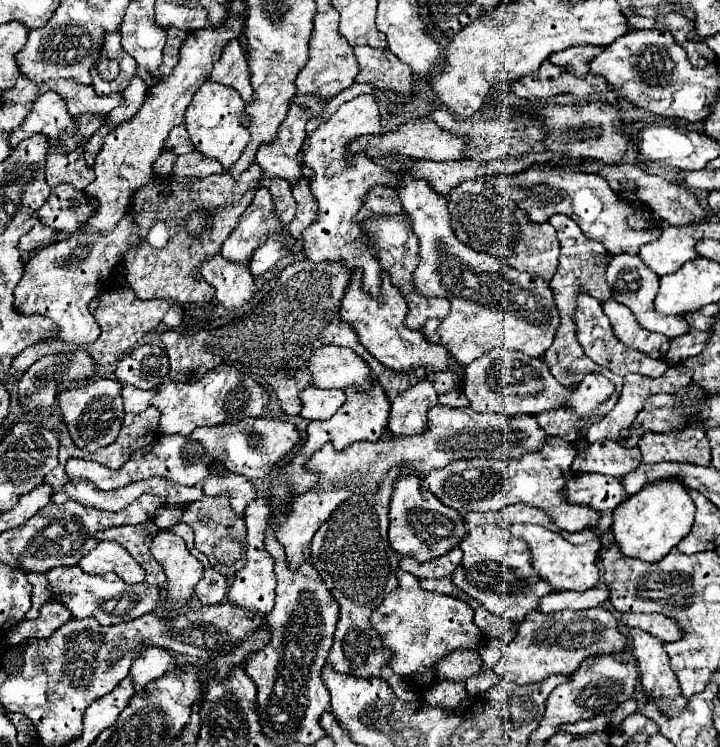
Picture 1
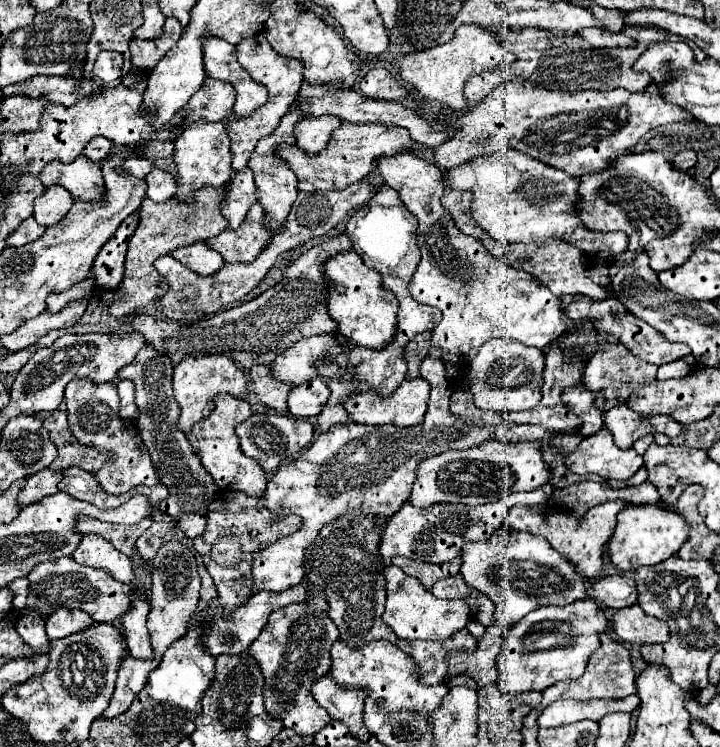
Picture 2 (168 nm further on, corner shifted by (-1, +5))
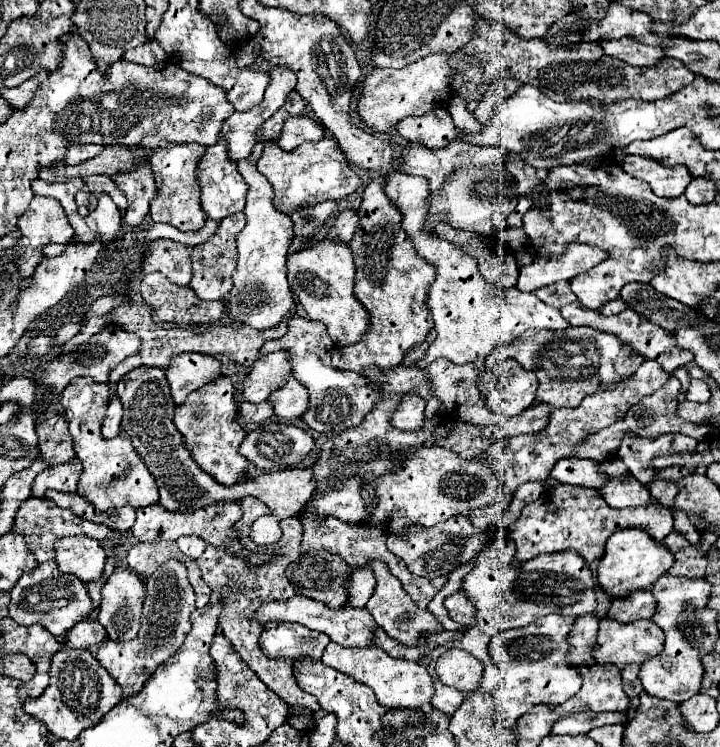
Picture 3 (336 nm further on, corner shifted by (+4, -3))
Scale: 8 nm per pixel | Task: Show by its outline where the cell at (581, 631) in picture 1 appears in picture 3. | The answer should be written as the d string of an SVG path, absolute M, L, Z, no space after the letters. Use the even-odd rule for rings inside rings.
M552 614L542 616L524 628L504 630L490 640L488 652L494 664L504 672L502 684L492 692L496 724L514 730L518 718L528 714L536 704L558 706L580 690L578 670L570 670L570 666L566 666L566 634L572 624L574 618Z

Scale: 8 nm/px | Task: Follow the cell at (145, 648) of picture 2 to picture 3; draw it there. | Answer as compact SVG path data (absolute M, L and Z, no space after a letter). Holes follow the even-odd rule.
M116 568L112 576L104 582L102 586L102 604L98 608L98 622L106 628L108 638L116 642L126 642L138 636L140 628L140 612L142 612L142 602L146 596L144 582L138 574L134 574L128 568Z

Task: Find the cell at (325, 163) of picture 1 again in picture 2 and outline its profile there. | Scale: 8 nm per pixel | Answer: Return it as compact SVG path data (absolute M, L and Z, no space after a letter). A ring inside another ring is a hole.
M335 116L303 118L295 128L297 146L309 156L319 154L327 148L329 140L331 140L331 132L341 124L343 124L343 120L339 120Z

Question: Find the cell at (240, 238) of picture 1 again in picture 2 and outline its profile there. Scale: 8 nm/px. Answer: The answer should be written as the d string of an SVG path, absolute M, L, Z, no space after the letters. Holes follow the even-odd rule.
M249 168L241 170L235 174L235 178L229 182L229 194L227 194L227 200L223 202L221 210L223 210L223 216L229 220L229 226L233 230L237 230L249 208L257 202L257 186L253 182L253 172Z

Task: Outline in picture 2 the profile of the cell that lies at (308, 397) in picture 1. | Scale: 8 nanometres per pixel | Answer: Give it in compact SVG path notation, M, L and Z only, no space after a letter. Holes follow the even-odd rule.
M315 378L307 384L293 386L289 394L289 412L297 418L311 418L317 416L323 406L329 402L329 388L321 378Z

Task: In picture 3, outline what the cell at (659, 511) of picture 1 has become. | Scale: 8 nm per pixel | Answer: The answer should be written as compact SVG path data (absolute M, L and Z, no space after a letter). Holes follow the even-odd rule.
M620 530L612 534L606 544L604 558L598 564L598 586L608 594L608 598L626 598L634 590L644 590L652 586L662 574L666 574L674 564L674 556L654 542L644 530Z

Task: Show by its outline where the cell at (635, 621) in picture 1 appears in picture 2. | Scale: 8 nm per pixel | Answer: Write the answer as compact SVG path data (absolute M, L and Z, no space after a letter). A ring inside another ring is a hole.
M637 604L617 610L611 624L615 634L631 644L663 644L669 640L667 622L645 614Z

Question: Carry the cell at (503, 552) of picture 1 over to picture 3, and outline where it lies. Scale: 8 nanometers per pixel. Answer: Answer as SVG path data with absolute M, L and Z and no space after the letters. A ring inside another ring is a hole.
M500 538L496 540L486 552L482 552L476 560L474 570L464 578L464 592L468 594L468 600L474 602L476 606L476 624L470 626L460 640L452 640L450 644L436 646L432 650L432 664L428 666L428 672L432 676L434 684L434 696L430 704L444 712L444 714L454 714L456 708L462 704L468 694L444 686L434 670L434 664L440 654L444 654L448 648L462 648L476 656L484 664L484 676L482 676L482 692L492 692L494 686L498 686L498 668L494 666L490 654L488 654L488 642L494 634L510 630L510 628L520 628L528 626L540 616L548 614L560 614L560 616L582 616L590 614L596 610L596 594L594 594L594 578L592 572L582 560L580 554L574 550L564 550L564 552L554 552L554 554L542 554L538 558L532 558L530 562L524 562L520 568L512 564L514 556L514 542L510 538Z

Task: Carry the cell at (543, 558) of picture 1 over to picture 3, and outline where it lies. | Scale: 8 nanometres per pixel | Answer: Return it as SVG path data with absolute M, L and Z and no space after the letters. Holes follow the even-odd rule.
M554 486L544 490L544 494L528 504L520 518L510 524L510 536L516 544L514 564L524 564L532 558L536 558L542 552L560 552L560 550L576 550L582 554L586 562L594 562L596 558L604 556L606 540L624 528L642 528L646 530L656 542L662 542L672 532L672 512L666 506L646 506L646 508L634 508L634 510L614 510L602 502L596 488L580 488L580 486ZM550 496L552 504L562 504L558 508L552 506L550 510ZM558 512L558 514L554 514ZM562 512L562 514L560 514Z

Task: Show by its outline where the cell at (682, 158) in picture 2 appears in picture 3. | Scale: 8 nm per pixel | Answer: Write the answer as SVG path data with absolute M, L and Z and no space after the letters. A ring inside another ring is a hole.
M624 156L622 170L638 180L648 182L652 192L662 198L682 196L692 180L688 170L682 166L664 168L658 162L652 162L650 158L642 158L642 156Z

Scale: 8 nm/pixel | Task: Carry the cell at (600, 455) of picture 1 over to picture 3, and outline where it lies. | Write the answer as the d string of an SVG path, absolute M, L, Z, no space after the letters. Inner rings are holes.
M562 458L550 470L550 478L554 478L558 484L588 486L588 488L598 488L606 480L602 478L602 474L598 474L598 462L582 458Z

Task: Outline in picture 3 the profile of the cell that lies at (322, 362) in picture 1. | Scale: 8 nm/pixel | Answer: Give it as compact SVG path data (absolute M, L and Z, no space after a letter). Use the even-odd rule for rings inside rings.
M274 352L264 358L256 358L242 382L242 398L252 404L268 400L272 390L286 382L286 374L290 374L286 352Z

